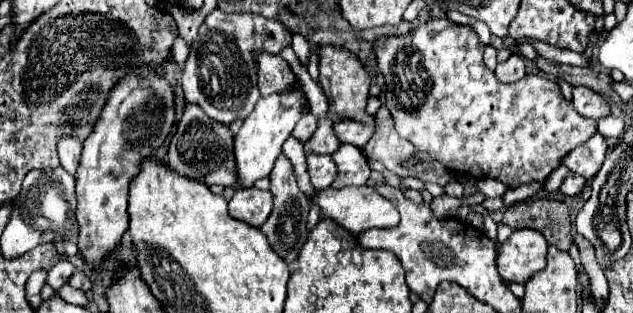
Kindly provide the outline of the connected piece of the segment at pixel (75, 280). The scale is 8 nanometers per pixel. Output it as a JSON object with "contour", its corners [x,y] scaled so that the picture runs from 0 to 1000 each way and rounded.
{"contour":[[[122,859],[115,879],[112,879],[109,911],[112,911],[112,917],[128,923],[131,936],[141,936],[141,930],[144,930],[144,898],[141,898],[141,885],[137,885],[131,866],[125,866],[125,859]]]}

